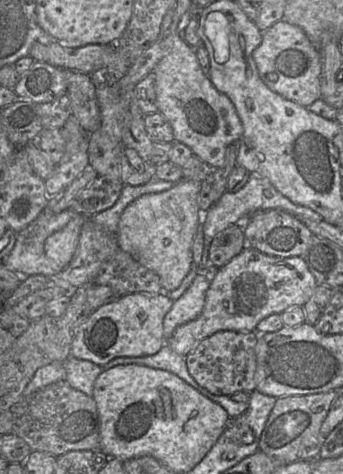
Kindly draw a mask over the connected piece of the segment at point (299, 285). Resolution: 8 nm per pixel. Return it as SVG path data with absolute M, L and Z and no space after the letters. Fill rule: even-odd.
M249 246L219 268L206 292L200 316L177 327L166 340L174 352L186 356L203 339L219 331L254 332L260 321L293 307L303 307L318 284L301 256L278 257L263 254Z

